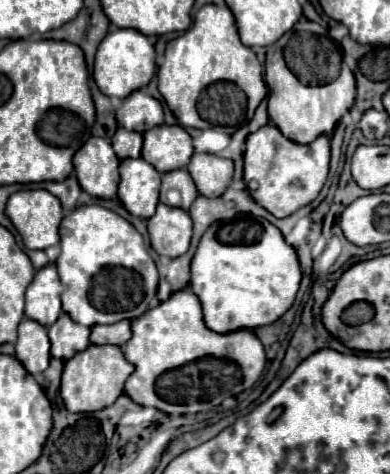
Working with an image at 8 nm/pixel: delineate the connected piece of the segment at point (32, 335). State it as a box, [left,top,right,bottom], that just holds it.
[16,318,50,374]

